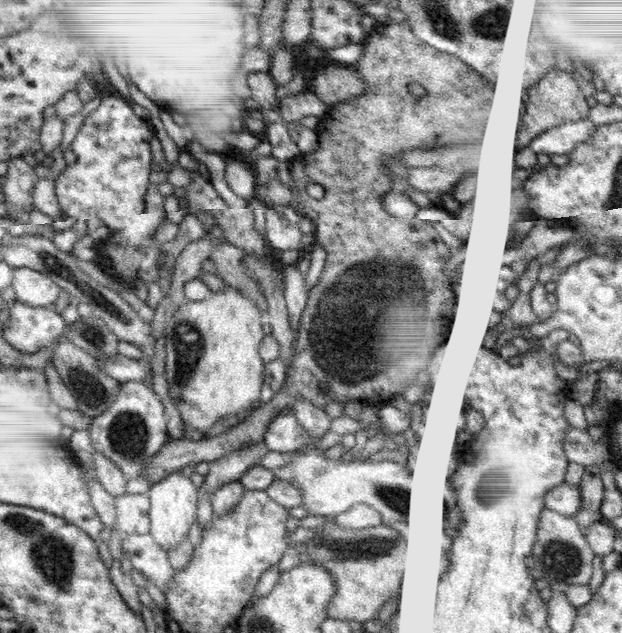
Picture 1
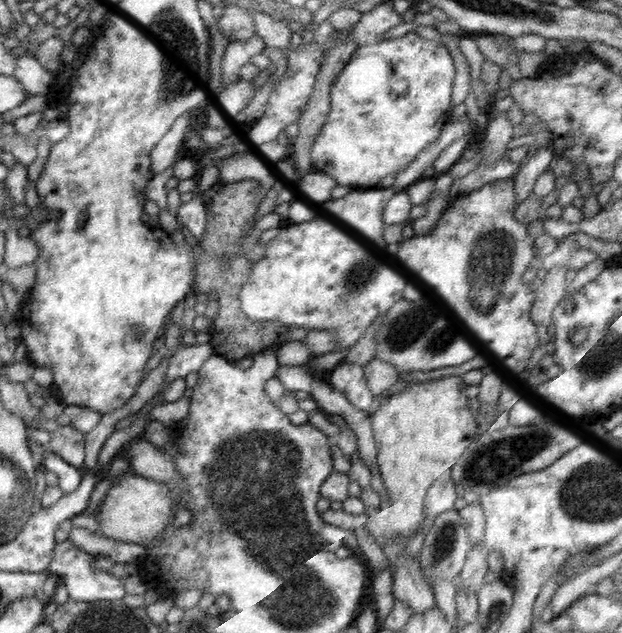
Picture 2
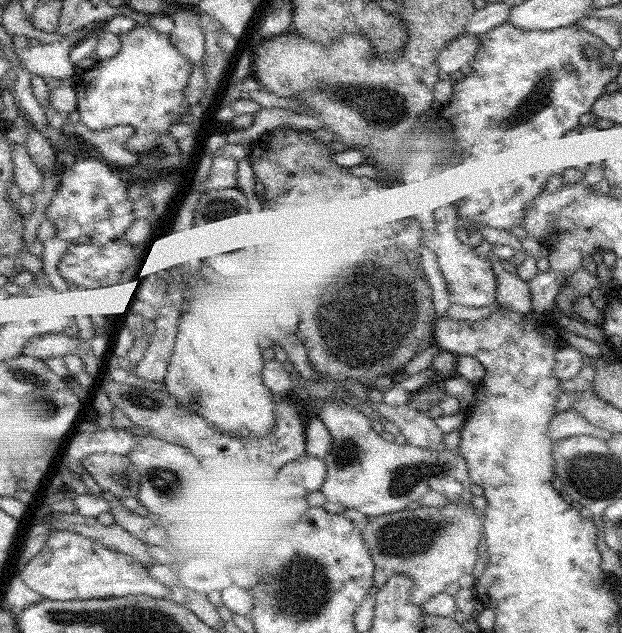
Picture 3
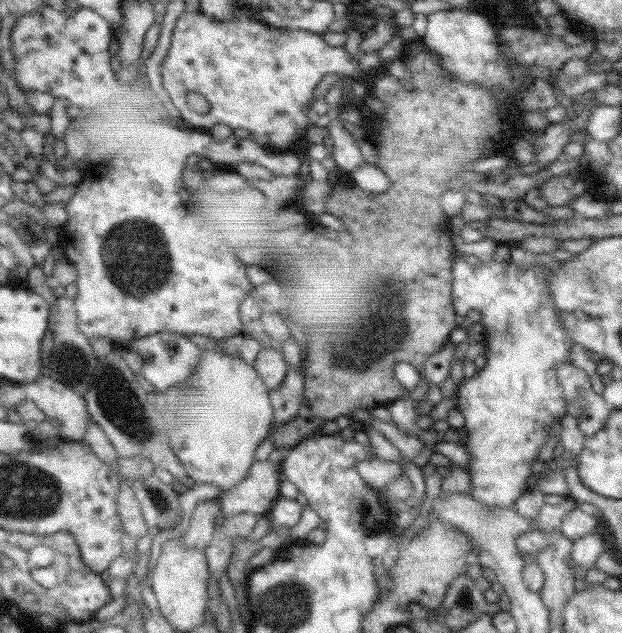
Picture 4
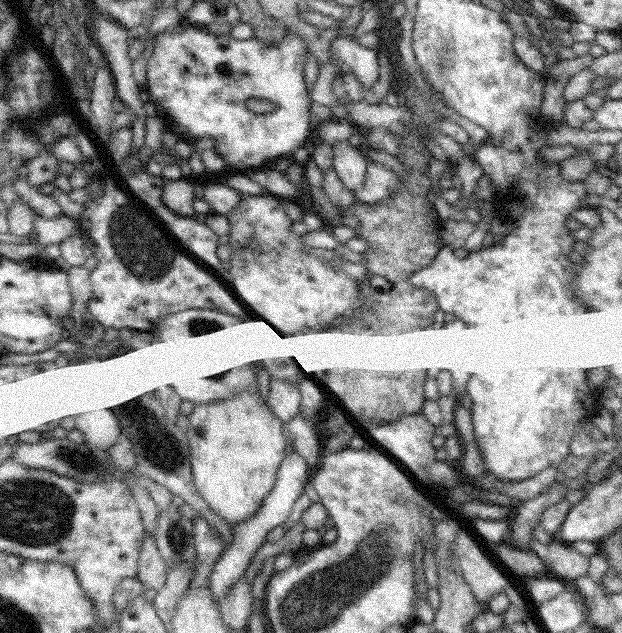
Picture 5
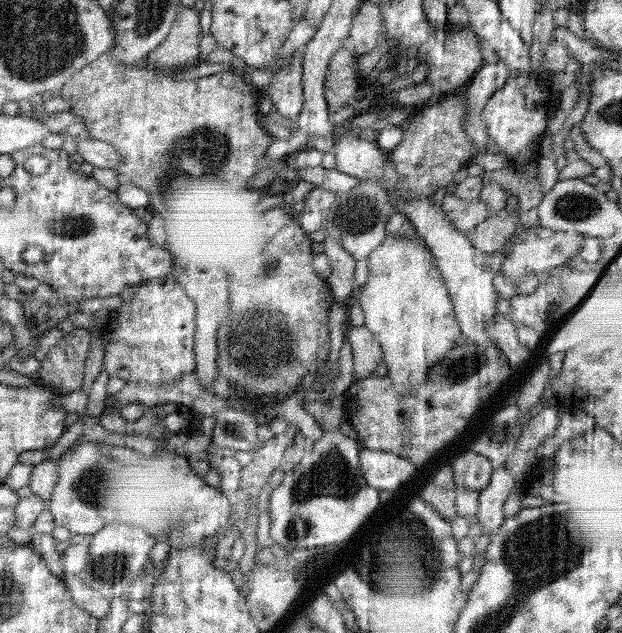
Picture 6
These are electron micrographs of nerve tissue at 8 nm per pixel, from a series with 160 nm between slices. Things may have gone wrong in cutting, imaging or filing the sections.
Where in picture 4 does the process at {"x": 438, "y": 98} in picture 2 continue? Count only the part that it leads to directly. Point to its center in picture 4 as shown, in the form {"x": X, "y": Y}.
{"x": 257, "y": 78}

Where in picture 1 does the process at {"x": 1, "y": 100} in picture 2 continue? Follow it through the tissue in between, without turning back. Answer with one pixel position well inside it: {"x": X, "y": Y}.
{"x": 563, "y": 140}

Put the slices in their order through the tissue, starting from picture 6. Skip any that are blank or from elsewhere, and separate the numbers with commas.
6, 3, 1, 4, 5, 2

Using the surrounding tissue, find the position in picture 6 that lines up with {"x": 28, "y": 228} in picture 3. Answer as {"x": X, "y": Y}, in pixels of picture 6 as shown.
{"x": 569, "y": 142}

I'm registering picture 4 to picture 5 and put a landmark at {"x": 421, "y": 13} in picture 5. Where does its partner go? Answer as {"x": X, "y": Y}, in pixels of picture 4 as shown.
{"x": 427, "y": 27}

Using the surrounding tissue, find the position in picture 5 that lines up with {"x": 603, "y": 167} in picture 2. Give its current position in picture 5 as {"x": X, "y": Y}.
{"x": 34, "y": 146}

